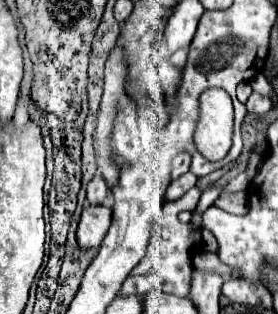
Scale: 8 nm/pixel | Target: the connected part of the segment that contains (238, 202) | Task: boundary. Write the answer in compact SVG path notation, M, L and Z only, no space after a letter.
M238 192L238 193L224 193L223 196L219 196L215 200L215 206L225 210L225 212L235 212L235 214L243 214L247 212L247 193Z

